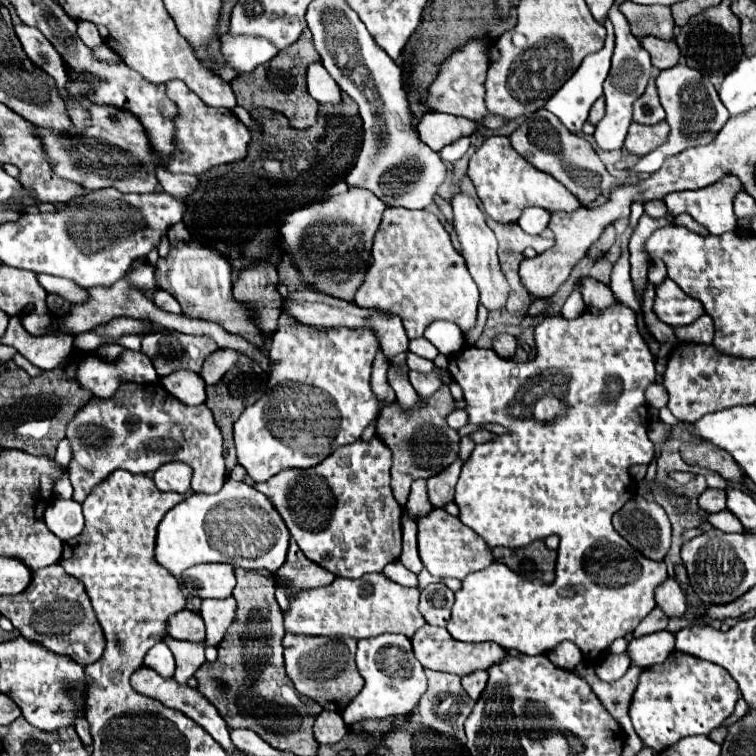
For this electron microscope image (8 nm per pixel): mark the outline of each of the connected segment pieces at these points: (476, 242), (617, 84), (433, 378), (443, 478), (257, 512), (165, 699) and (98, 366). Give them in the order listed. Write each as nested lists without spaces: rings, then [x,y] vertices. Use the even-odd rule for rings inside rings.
[[[459,191],[453,195],[451,199],[453,205],[453,213],[455,213],[455,231],[459,235],[461,247],[463,247],[463,259],[467,263],[467,269],[473,277],[473,281],[479,287],[481,293],[481,303],[487,307],[487,311],[497,311],[503,309],[509,297],[509,283],[499,267],[499,259],[497,259],[497,239],[493,235],[493,231],[487,227],[483,211],[477,207],[475,199],[471,195],[467,195],[465,191]]]
[[[615,3],[609,11],[609,21],[613,23],[615,29],[615,51],[611,57],[611,71],[609,77],[603,83],[605,89],[605,101],[607,101],[607,113],[605,117],[597,123],[595,129],[595,141],[597,145],[607,145],[607,149],[621,149],[621,143],[627,135],[627,127],[633,121],[633,103],[639,99],[647,87],[647,81],[651,77],[651,59],[649,53],[641,47],[639,39],[635,39],[629,31],[627,19],[621,17],[619,3]]]
[[[433,369],[429,373],[417,373],[417,371],[409,371],[409,379],[413,389],[425,397],[425,395],[433,395],[441,385],[443,385],[443,375],[447,375],[447,369]]]
[[[455,459],[445,471],[433,475],[429,481],[427,481],[427,487],[429,487],[429,499],[435,507],[443,507],[445,503],[453,501],[453,487],[457,483],[457,475],[461,471],[461,465],[463,461],[461,459]]]
[[[227,479],[219,493],[193,493],[163,517],[157,529],[153,557],[179,583],[181,573],[197,563],[229,563],[233,567],[267,569],[275,573],[277,567],[285,563],[289,537],[285,523],[281,523],[277,509],[265,495],[241,481]]]
[[[139,667],[139,669],[131,675],[131,685],[133,685],[133,689],[135,689],[139,695],[157,699],[157,701],[161,701],[165,707],[171,707],[171,709],[177,709],[177,711],[185,713],[185,715],[191,717],[197,725],[201,725],[217,743],[221,743],[221,747],[225,747],[227,751],[235,751],[235,747],[233,747],[233,743],[231,743],[231,739],[229,739],[227,723],[221,719],[221,715],[217,713],[217,709],[215,709],[199,691],[191,689],[189,685],[177,683],[173,677],[165,679],[165,677],[161,677],[159,673],[155,673],[155,671],[149,669],[149,667]]]
[[[125,349],[115,361],[101,361],[95,355],[89,355],[79,365],[79,381],[95,397],[109,399],[115,395],[121,383],[157,383],[159,377],[153,369],[151,359],[141,351]]]

